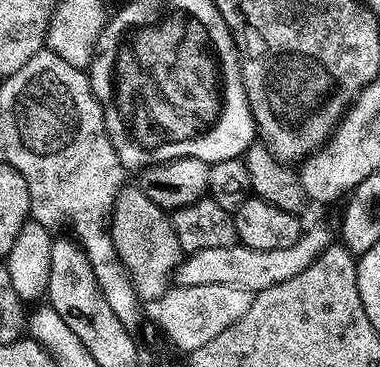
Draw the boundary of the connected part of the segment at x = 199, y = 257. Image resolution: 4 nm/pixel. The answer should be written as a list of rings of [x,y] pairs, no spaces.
[[[314,226],[303,229],[296,244],[288,244],[288,248],[272,248],[257,250],[241,244],[228,248],[204,248],[204,252],[196,252],[183,257],[174,271],[173,281],[180,286],[192,284],[228,284],[241,290],[257,292],[264,288],[272,288],[272,284],[280,284],[280,280],[289,280],[299,272],[304,272],[320,252],[324,252],[332,244],[330,230],[326,226]]]

